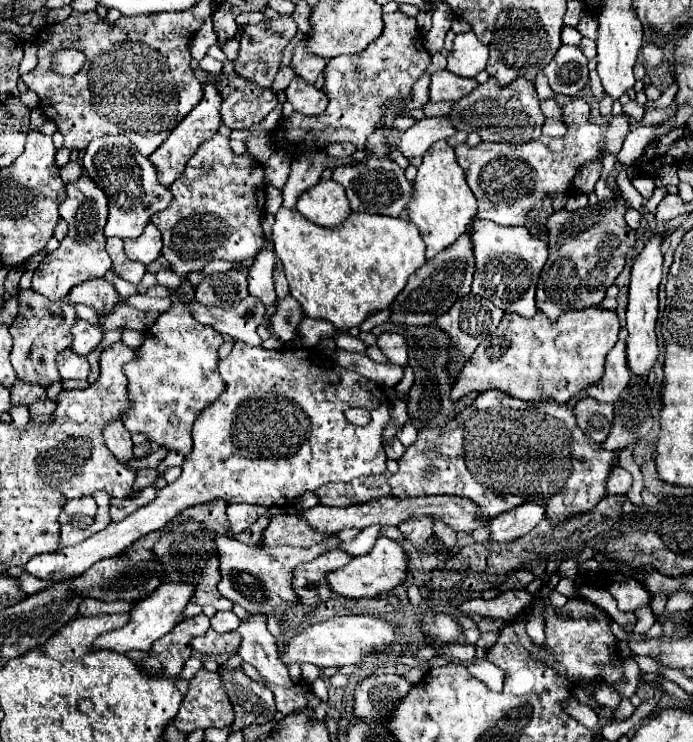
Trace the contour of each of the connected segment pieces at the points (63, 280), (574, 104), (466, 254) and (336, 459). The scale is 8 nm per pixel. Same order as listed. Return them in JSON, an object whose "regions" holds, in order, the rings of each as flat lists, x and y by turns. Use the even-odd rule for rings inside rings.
{"regions":[[[80,176,74,182,66,184,66,200,60,204,60,216,68,222,68,236,60,242,60,248,44,256,32,278,32,290,44,294,48,300,62,300,76,284,82,284,90,278,104,278,112,262,104,250,106,238,102,234,108,218,108,200,104,192,88,176]],[[574,98,562,112,566,124,564,136,540,136,526,144,480,142,474,148,466,144,456,148,458,164,464,168,466,182,478,200,478,218,492,220,500,226,524,226,528,222,528,208,544,200,544,196,552,200,556,212,566,206,576,168,602,152,602,128,590,120,590,104,584,98]],[[464,234,456,240,456,244,448,246,444,252,428,260,414,276,408,280,406,288,398,294,392,304,390,322,394,324,408,324,408,326,422,326,432,324,438,316,448,312,448,308,464,294,470,292,474,274,474,256,472,256,472,242]],[[234,342,232,352,218,362,218,372,226,382,226,390,196,418,192,428,194,448,184,460,182,476,174,484,160,488,154,502,138,508,122,522,108,524,102,532,86,538,82,544,66,546,60,552,36,554,24,566,24,572,48,584,74,578,98,560,120,554,140,536,164,528,184,508,204,504,214,498,262,506,286,506,306,490,320,488,328,482,350,482,360,476,376,476,386,472,388,458,382,448,380,434,390,418,391,403,382,387,378,388,372,380,336,364,326,364,326,360,314,360,308,350,266,350,262,346,248,346,244,342],[352,406,370,410,372,422,368,426,352,426,344,418,344,412]]]}

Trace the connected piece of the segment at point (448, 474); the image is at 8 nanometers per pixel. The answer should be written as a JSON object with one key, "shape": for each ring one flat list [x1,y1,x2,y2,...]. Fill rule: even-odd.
{"shape":[[488,390,482,392,472,406,456,414,456,418,444,428,422,428,416,444,404,452,398,466,398,472,388,480,392,494,398,498,456,494,476,502,486,516,502,514,522,502,538,502,544,504,546,516,554,524,560,524,574,514,592,510,600,502,606,494,606,480,612,468,618,466,618,454,588,440,588,436,576,428,576,418,568,404,524,402,510,394],[430,466,436,468,434,476,428,476]]}

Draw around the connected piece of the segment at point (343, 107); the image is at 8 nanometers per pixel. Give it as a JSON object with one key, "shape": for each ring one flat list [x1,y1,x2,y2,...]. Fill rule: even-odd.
{"shape":[[402,12,384,14,384,32,376,38,364,52,350,56,336,56,328,62,324,70,324,92,330,100,326,112,318,116,304,116,294,112,288,120,280,120,272,134,276,148,286,148,292,154,296,148,306,150,324,150,330,142,352,142,358,150,366,146,368,136,384,122,388,108,396,106,400,116,414,118,416,122,432,116,450,114,452,102,424,104,412,108,412,86,426,74,430,66,430,54,422,44,422,34,418,30,416,18,410,18]]}

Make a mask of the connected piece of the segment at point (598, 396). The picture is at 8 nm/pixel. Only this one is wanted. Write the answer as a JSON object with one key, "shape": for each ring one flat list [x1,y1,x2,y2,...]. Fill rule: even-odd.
{"shape":[[622,328,616,346,606,356,604,376,600,378,600,382,596,382,594,386,590,386,586,390,588,396,592,396,598,402,616,402,618,396,620,396,620,392,626,388,626,384,630,380,628,360,626,360,627,336,628,332,626,328]]}

